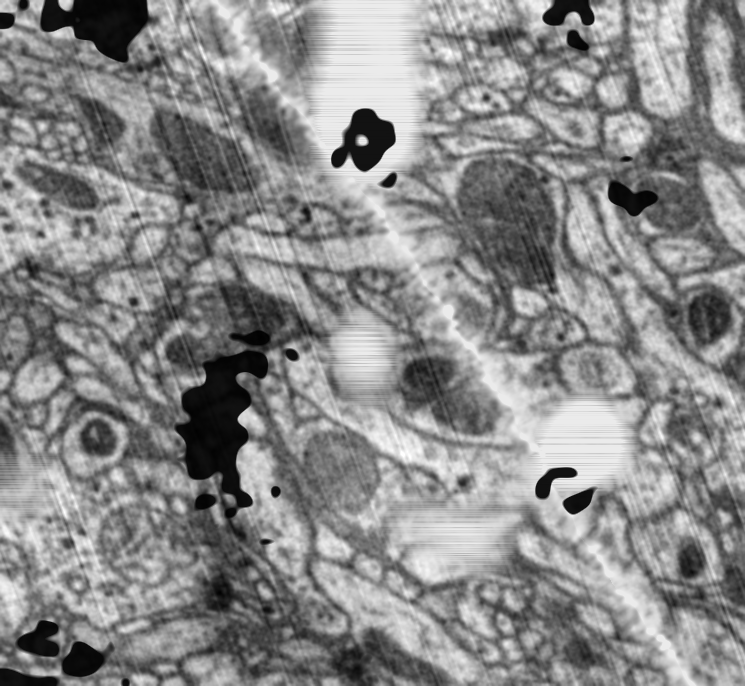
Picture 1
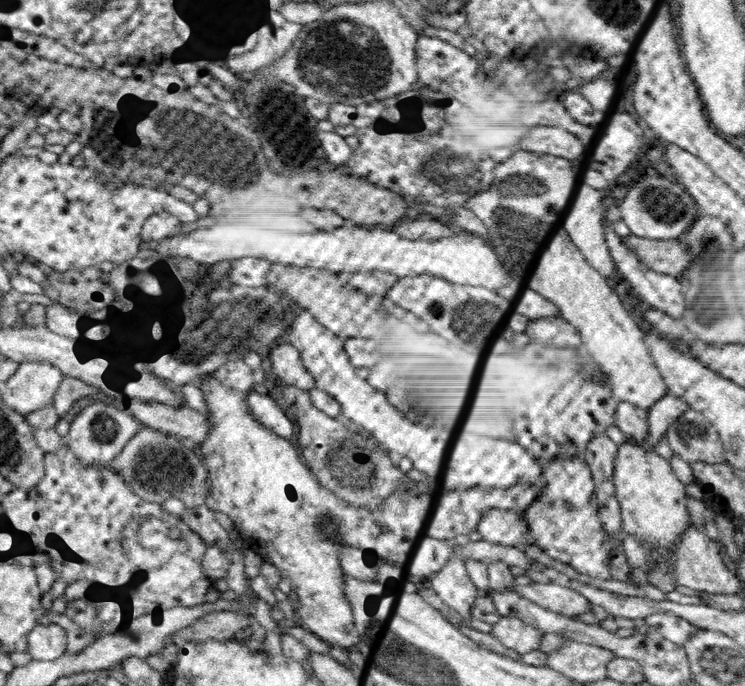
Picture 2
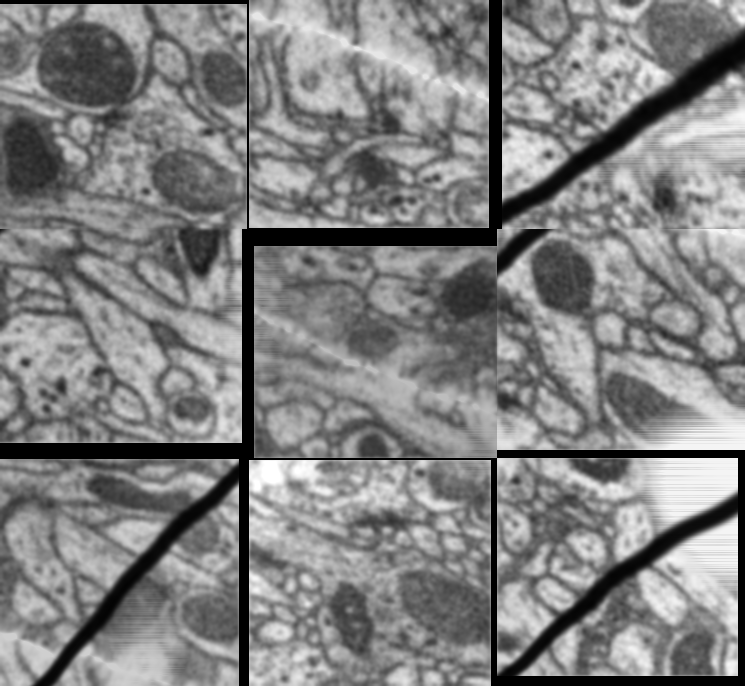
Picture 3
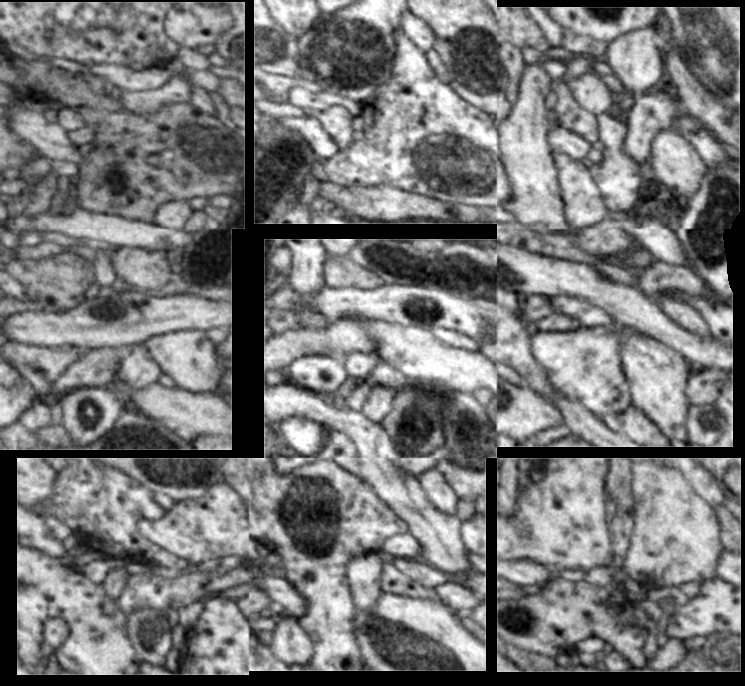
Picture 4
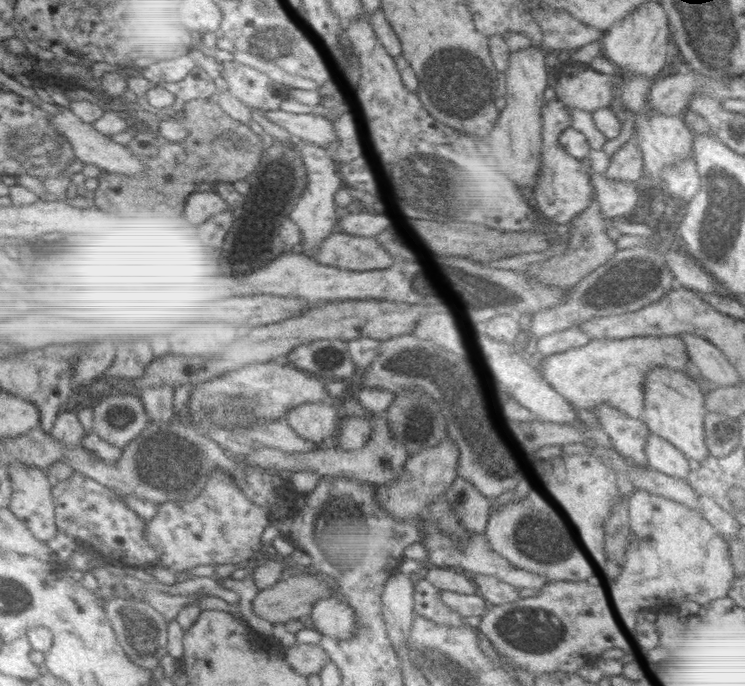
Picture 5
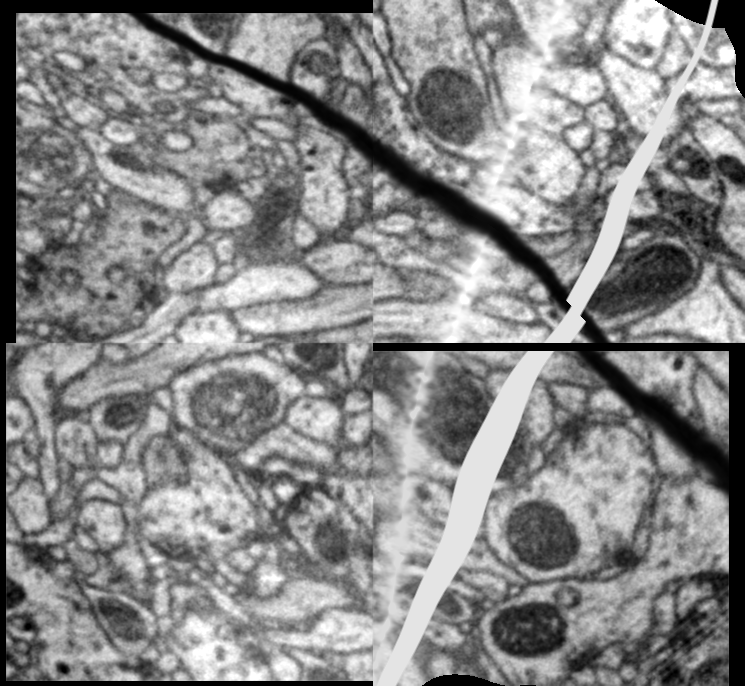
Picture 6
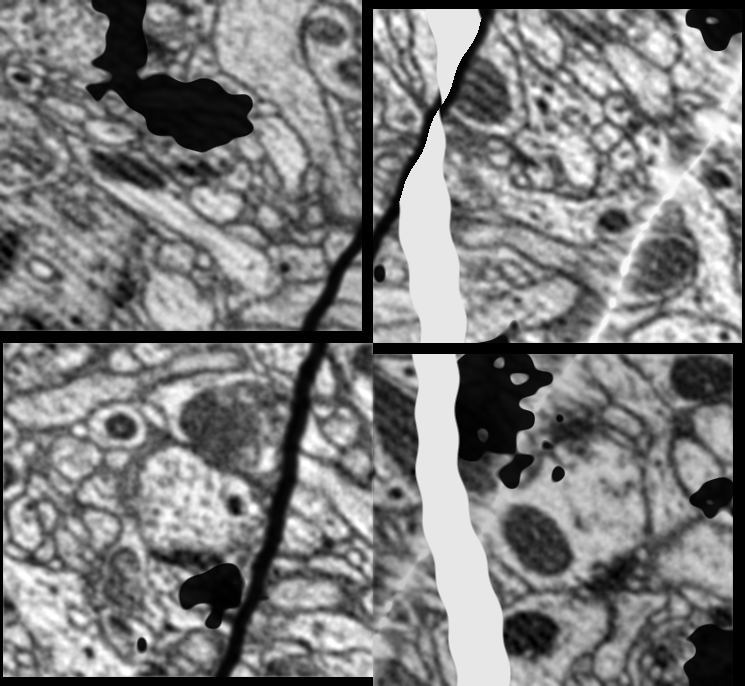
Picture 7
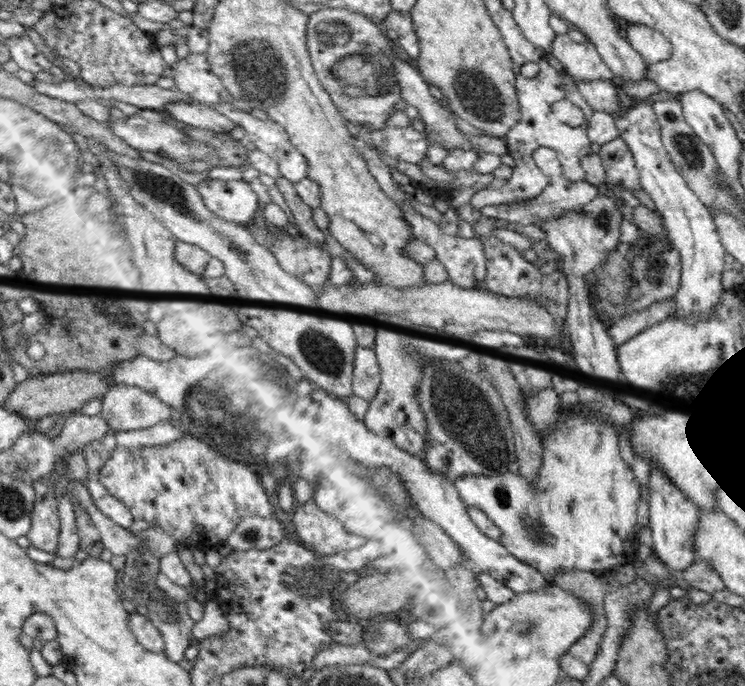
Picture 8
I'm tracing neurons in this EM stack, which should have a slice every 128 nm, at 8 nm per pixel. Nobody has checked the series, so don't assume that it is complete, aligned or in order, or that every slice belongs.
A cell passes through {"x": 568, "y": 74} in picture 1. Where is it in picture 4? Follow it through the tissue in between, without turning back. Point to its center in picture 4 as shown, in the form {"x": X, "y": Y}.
{"x": 590, "y": 92}

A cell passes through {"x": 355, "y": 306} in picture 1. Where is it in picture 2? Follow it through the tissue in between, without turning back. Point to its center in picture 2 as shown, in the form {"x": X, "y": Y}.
{"x": 555, "y": 410}

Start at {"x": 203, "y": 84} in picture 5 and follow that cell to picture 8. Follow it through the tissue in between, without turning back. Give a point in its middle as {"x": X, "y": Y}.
{"x": 111, "y": 50}

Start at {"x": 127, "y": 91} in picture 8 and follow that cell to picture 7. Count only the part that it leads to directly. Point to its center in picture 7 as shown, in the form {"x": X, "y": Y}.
{"x": 290, "y": 159}

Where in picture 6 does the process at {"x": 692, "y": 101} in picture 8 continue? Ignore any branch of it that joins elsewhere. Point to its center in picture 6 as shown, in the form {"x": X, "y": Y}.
{"x": 741, "y": 225}

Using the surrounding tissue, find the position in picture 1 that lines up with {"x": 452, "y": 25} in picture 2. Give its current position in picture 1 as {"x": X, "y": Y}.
{"x": 435, "y": 13}

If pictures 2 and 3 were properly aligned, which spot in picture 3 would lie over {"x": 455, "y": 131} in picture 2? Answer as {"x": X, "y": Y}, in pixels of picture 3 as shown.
{"x": 194, "y": 139}

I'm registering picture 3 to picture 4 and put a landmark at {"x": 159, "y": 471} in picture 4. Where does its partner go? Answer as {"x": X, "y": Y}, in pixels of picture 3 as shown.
{"x": 675, "y": 56}

